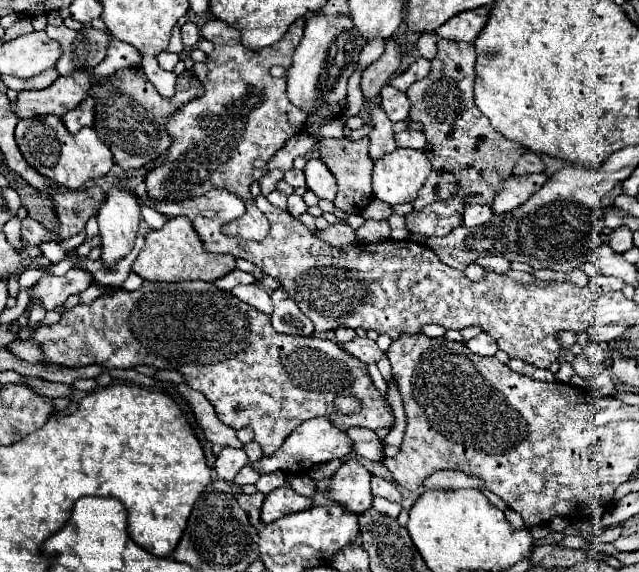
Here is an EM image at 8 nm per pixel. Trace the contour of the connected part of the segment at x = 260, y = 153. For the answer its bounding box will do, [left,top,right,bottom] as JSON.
[147,19,311,207]

